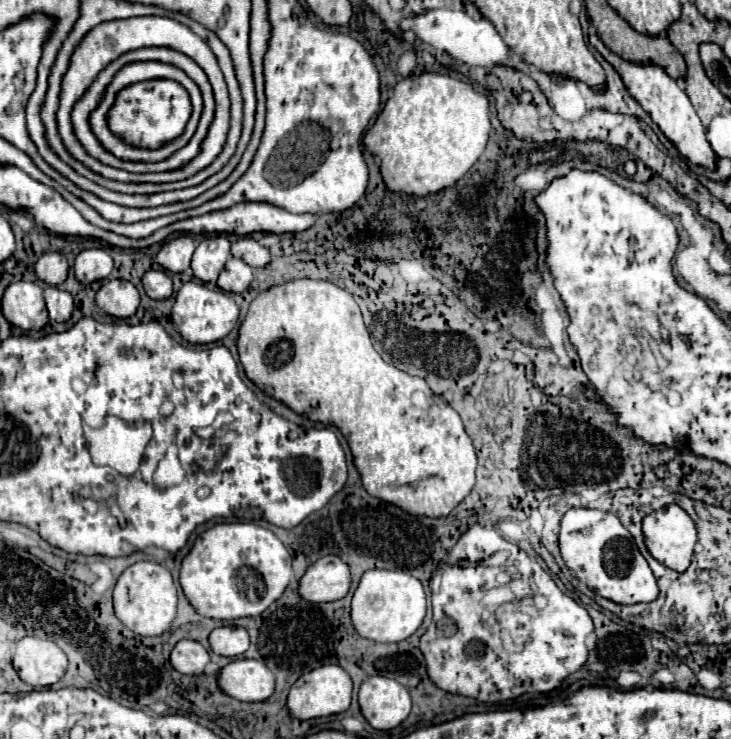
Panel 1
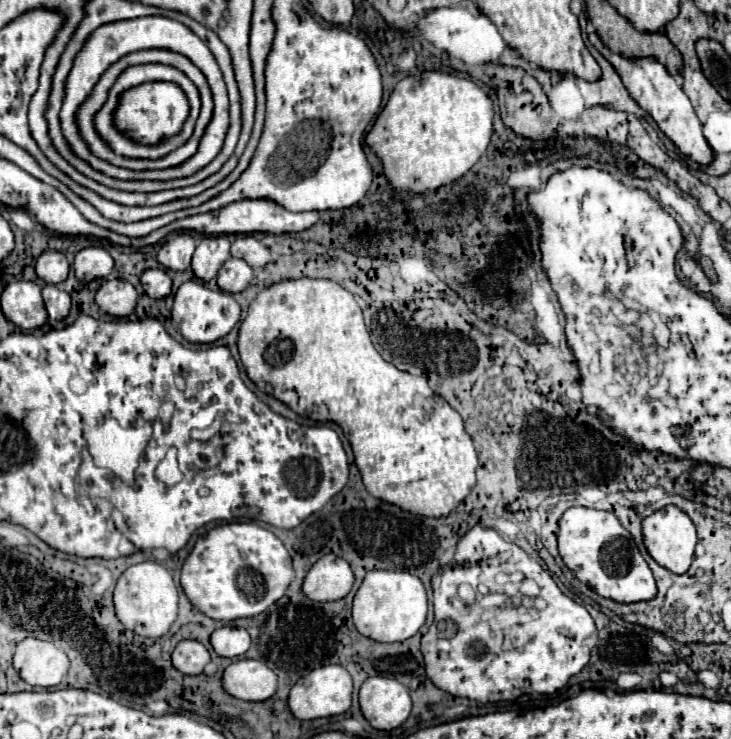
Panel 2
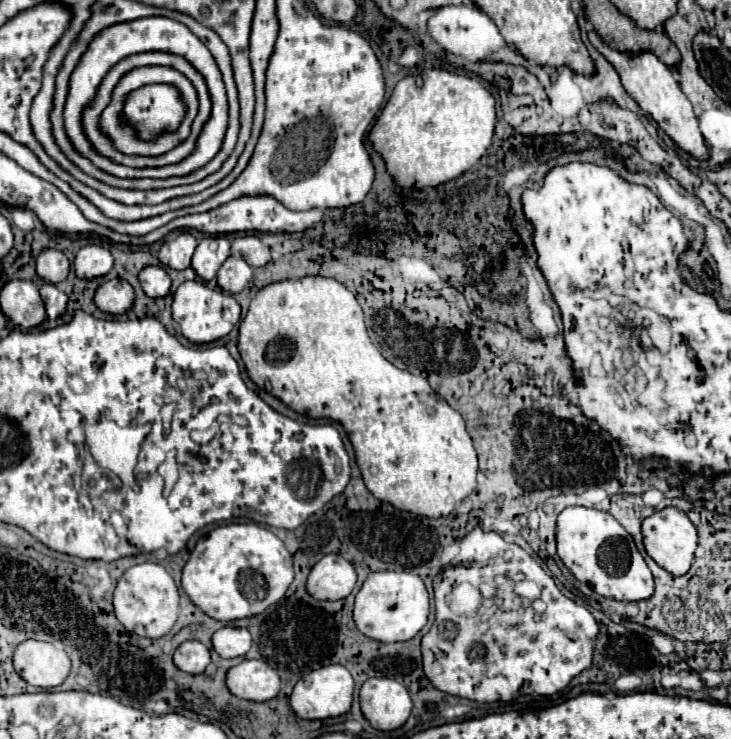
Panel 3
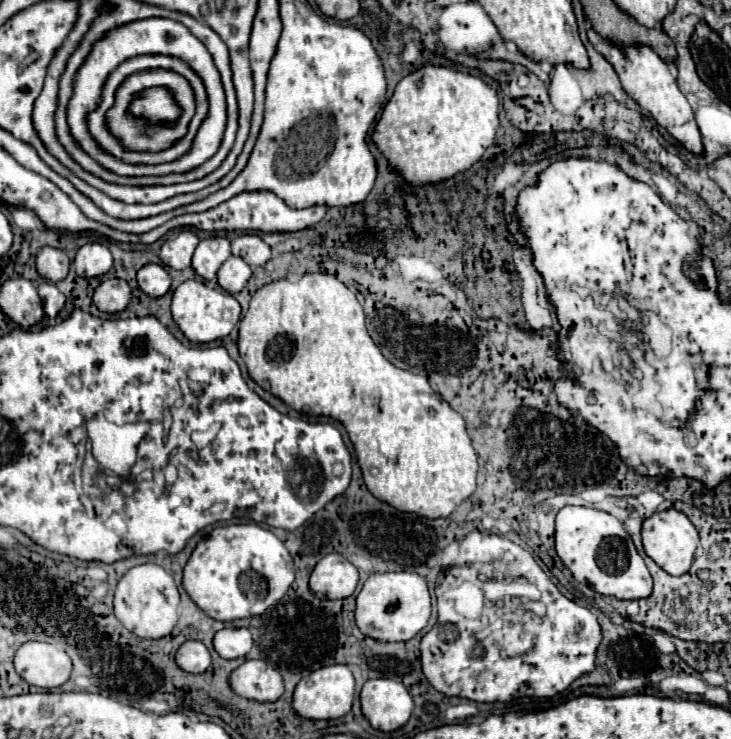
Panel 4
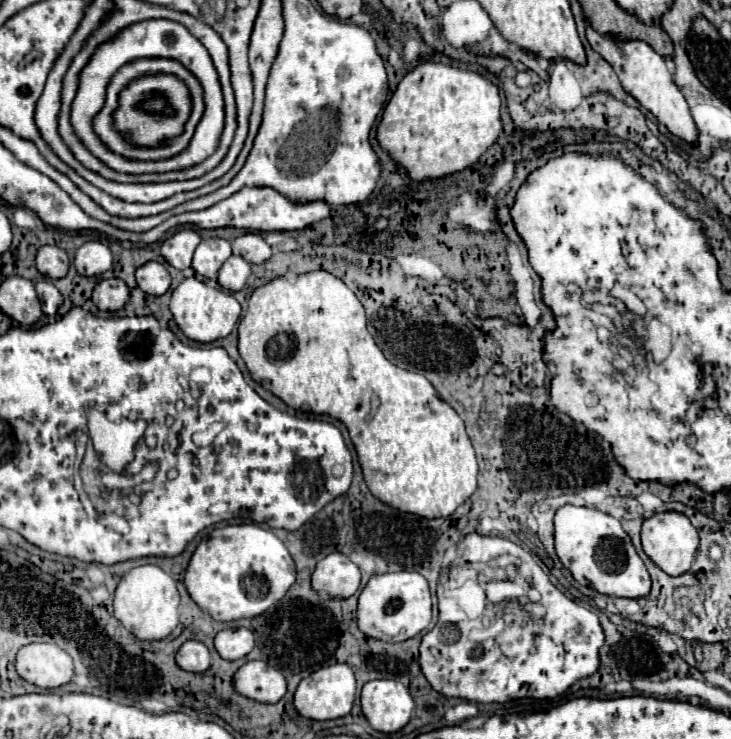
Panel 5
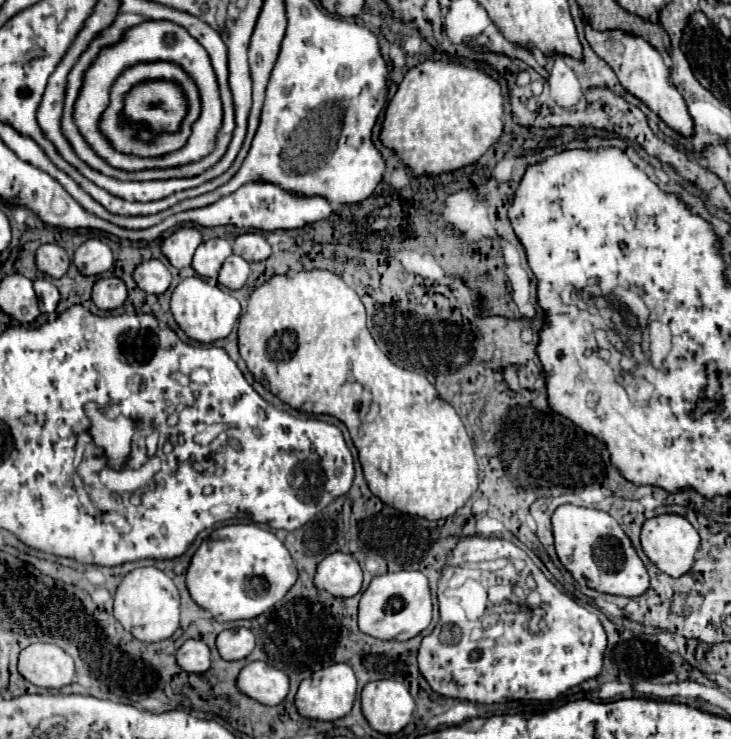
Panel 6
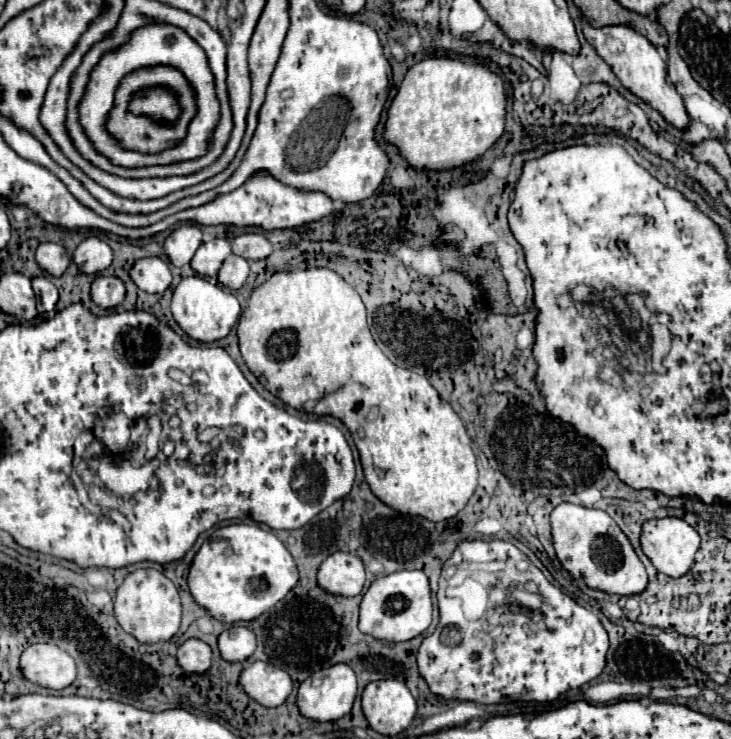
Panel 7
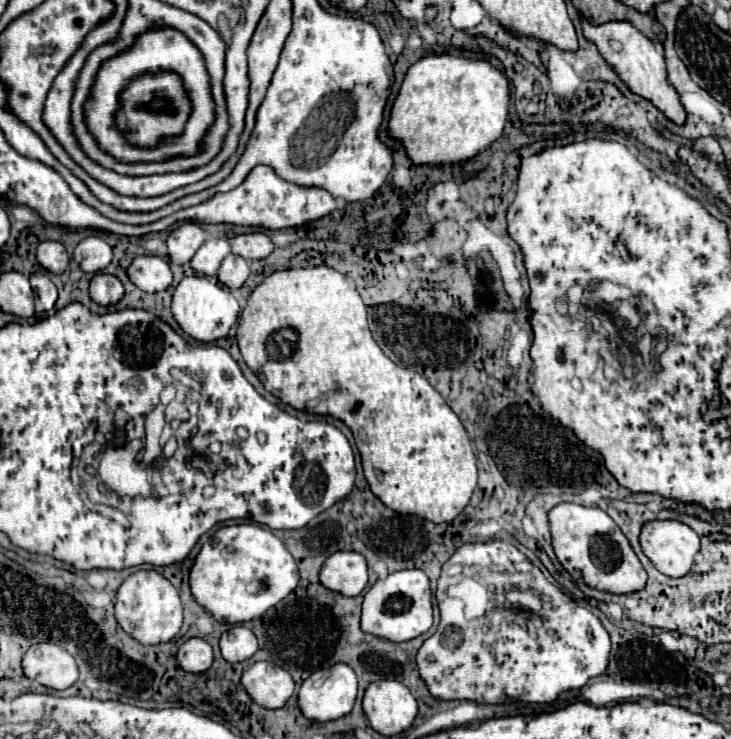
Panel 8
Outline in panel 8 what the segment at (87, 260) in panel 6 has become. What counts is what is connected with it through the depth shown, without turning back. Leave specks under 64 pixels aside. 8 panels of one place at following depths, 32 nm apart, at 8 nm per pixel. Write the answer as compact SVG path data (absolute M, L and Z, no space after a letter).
M88 236L76 246L74 260L84 272L96 274L112 262L112 248L100 236Z

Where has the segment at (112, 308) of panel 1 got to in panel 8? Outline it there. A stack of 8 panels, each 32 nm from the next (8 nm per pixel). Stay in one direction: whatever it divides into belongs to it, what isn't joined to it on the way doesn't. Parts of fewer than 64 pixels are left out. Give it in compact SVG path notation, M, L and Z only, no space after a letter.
M96 274L90 282L90 298L100 306L118 304L124 296L124 286L116 276Z

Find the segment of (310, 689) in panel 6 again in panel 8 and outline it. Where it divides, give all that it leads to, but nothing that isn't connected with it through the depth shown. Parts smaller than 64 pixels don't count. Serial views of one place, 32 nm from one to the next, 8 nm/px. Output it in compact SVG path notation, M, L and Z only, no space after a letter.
M334 664L328 670L318 670L310 678L306 678L300 686L298 692L298 706L302 714L310 720L318 722L328 722L328 720L338 720L346 716L356 700L356 674L348 664Z

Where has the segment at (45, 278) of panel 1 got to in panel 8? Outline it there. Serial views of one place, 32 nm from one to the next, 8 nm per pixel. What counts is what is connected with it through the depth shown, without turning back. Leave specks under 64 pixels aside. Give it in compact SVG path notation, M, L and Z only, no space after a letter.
M40 242L36 250L36 260L42 268L46 268L52 274L62 274L70 262L70 256L66 248L60 242Z

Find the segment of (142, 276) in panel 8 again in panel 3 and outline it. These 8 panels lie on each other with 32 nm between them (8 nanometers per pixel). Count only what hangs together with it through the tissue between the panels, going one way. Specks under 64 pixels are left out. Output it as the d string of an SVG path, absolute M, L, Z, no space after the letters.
M148 266L148 268L144 268L138 278L140 278L142 290L150 298L162 298L162 296L166 296L170 292L170 276L160 266Z

